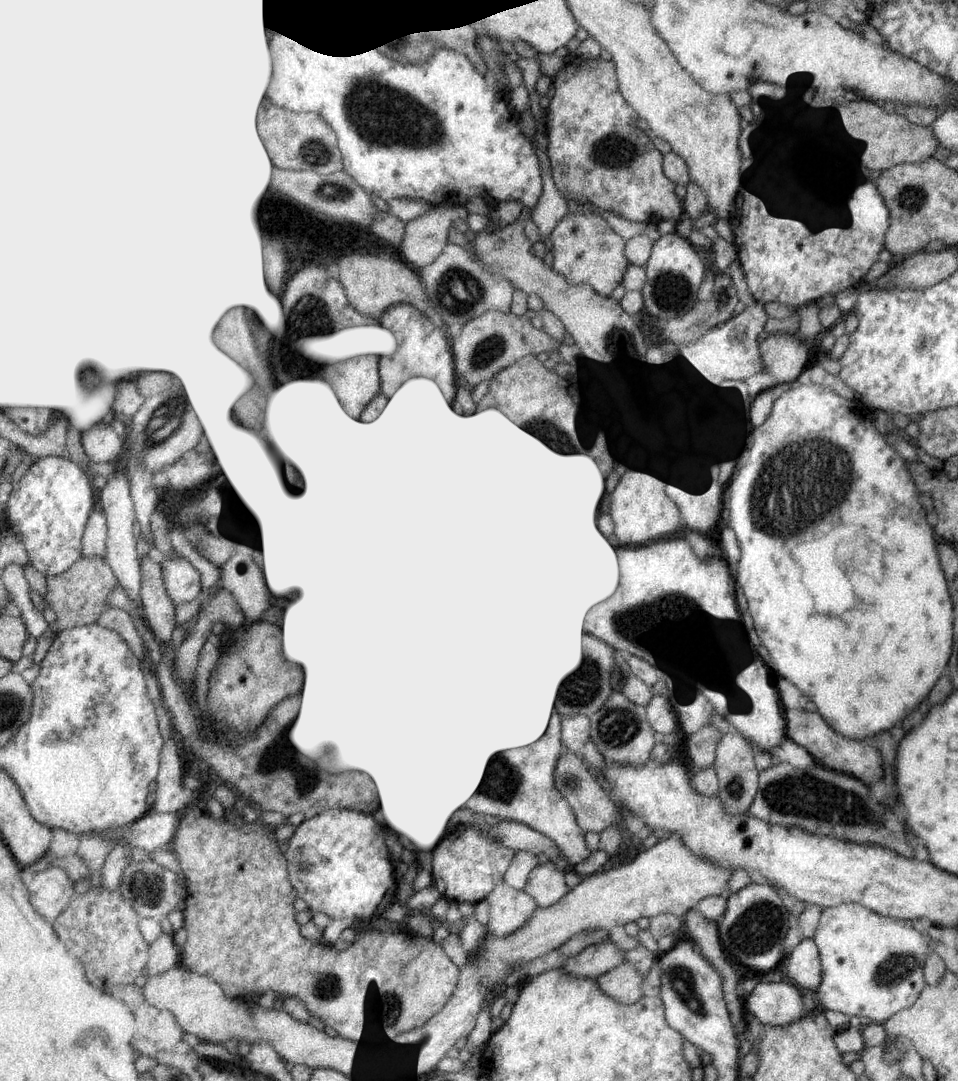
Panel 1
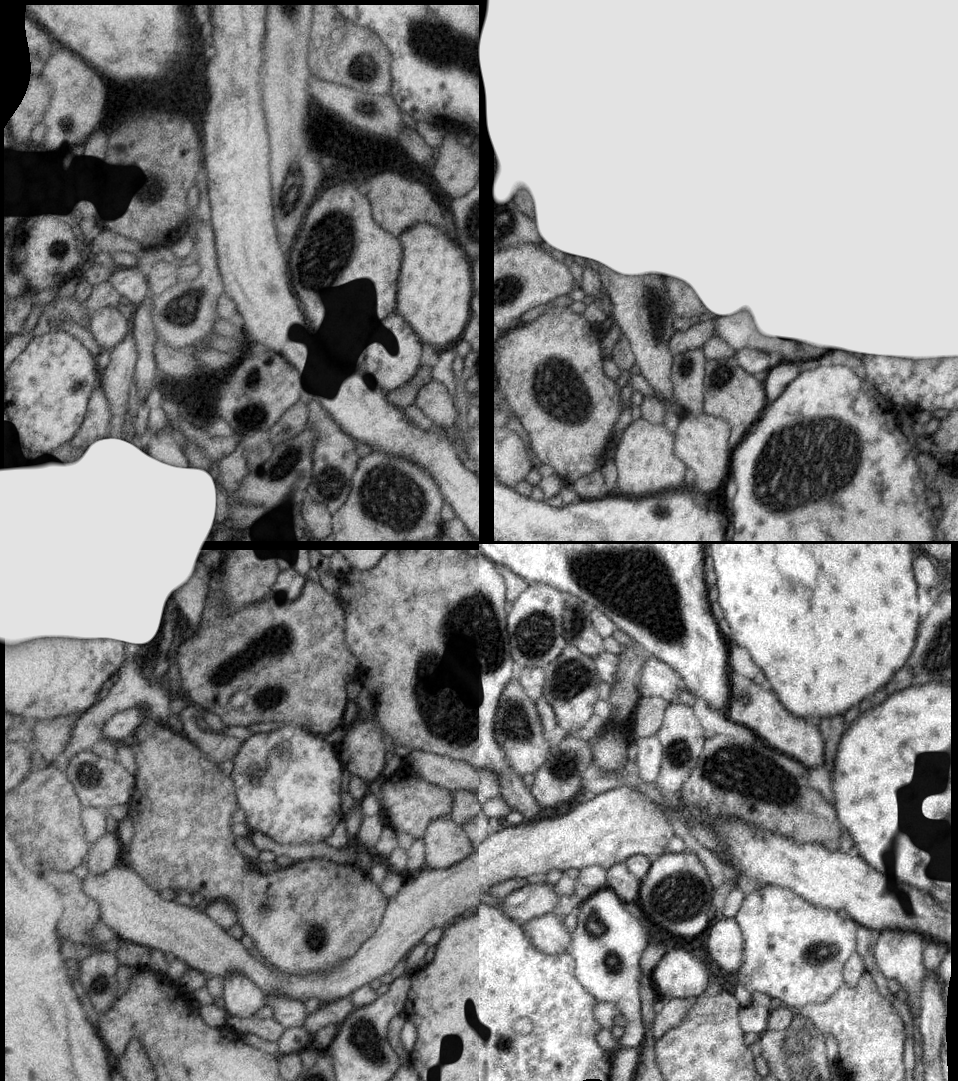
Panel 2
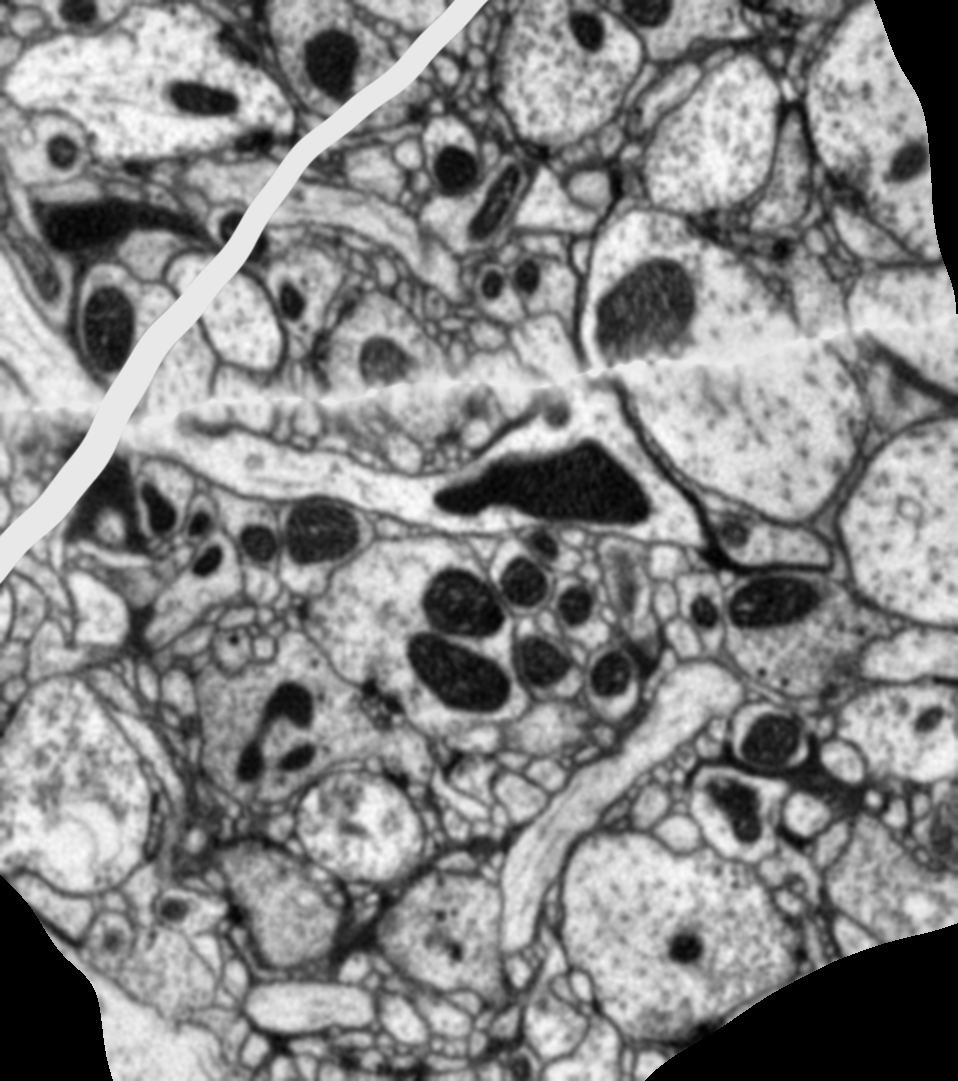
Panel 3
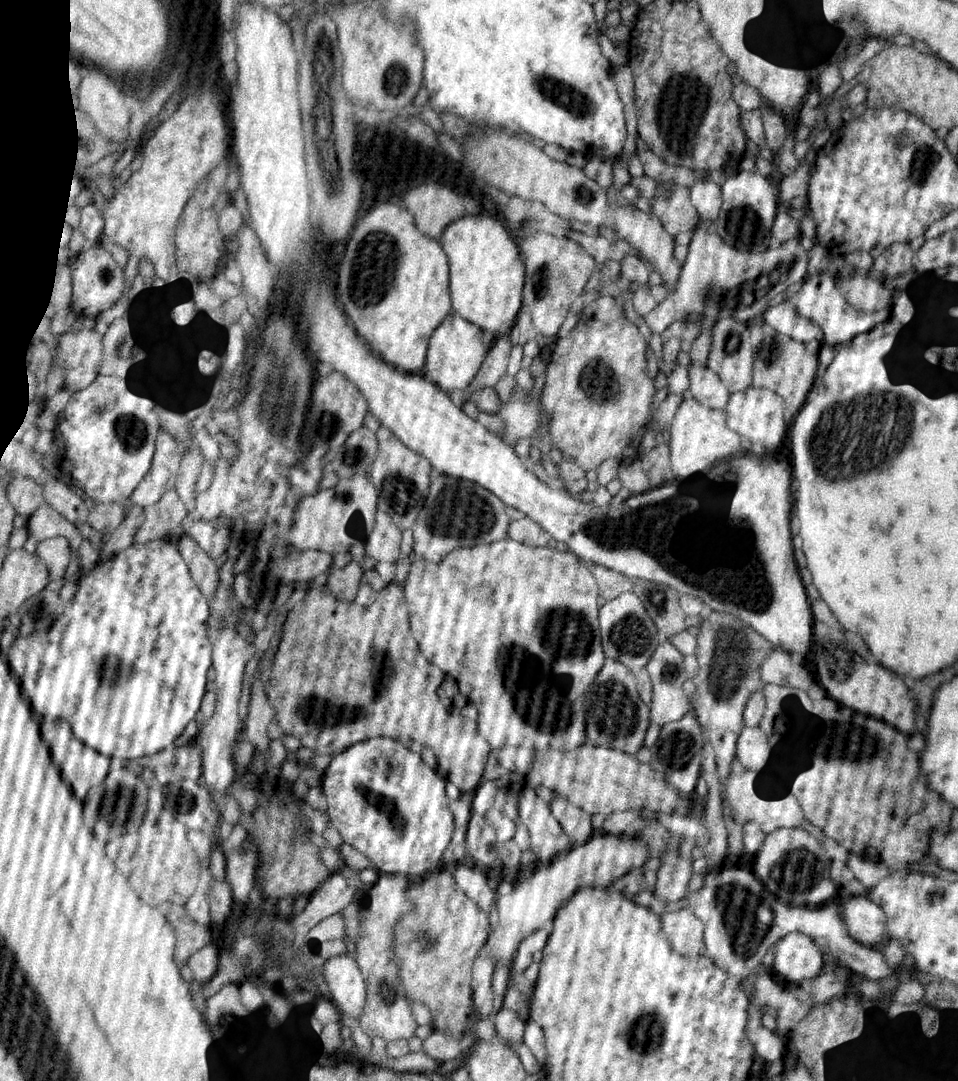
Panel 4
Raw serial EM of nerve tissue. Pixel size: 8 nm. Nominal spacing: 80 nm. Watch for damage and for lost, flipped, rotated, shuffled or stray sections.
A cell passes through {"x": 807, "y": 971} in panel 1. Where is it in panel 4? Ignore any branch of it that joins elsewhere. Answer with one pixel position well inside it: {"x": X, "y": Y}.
{"x": 865, "y": 921}

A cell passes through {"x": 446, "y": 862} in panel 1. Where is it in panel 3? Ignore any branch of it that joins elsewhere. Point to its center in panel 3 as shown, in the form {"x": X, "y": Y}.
{"x": 474, "y": 775}

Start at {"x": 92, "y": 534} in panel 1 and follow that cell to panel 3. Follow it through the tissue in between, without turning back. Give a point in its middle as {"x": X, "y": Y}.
{"x": 32, "y": 607}

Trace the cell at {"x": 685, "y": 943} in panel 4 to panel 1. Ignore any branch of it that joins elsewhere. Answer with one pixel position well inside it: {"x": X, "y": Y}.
{"x": 623, "y": 983}

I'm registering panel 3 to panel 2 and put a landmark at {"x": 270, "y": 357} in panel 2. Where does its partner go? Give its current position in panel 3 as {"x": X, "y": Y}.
{"x": 147, "y": 465}

